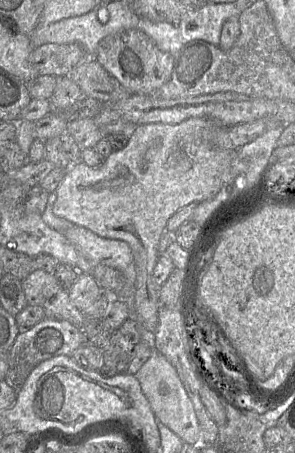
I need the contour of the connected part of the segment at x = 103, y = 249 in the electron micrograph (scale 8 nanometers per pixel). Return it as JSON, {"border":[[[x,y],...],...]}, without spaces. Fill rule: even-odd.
{"border":[[[76,226],[69,228],[64,236],[89,261],[113,267],[125,277],[122,298],[130,302],[133,309],[136,269],[131,247],[122,240],[98,236],[92,231]]]}

